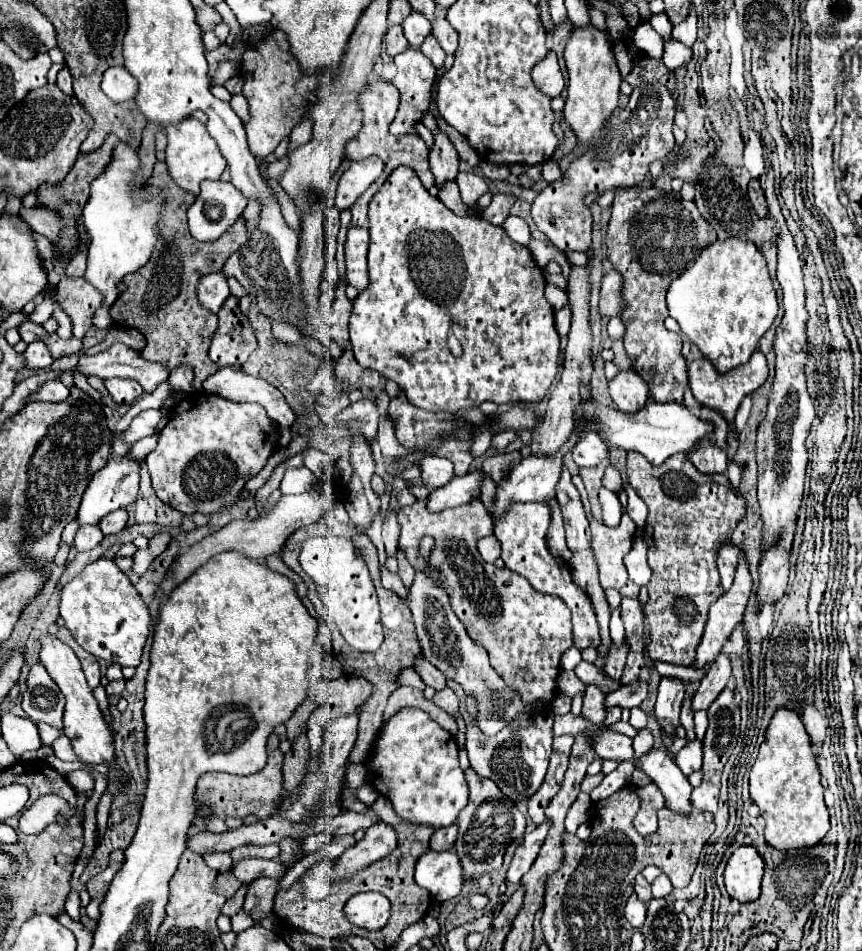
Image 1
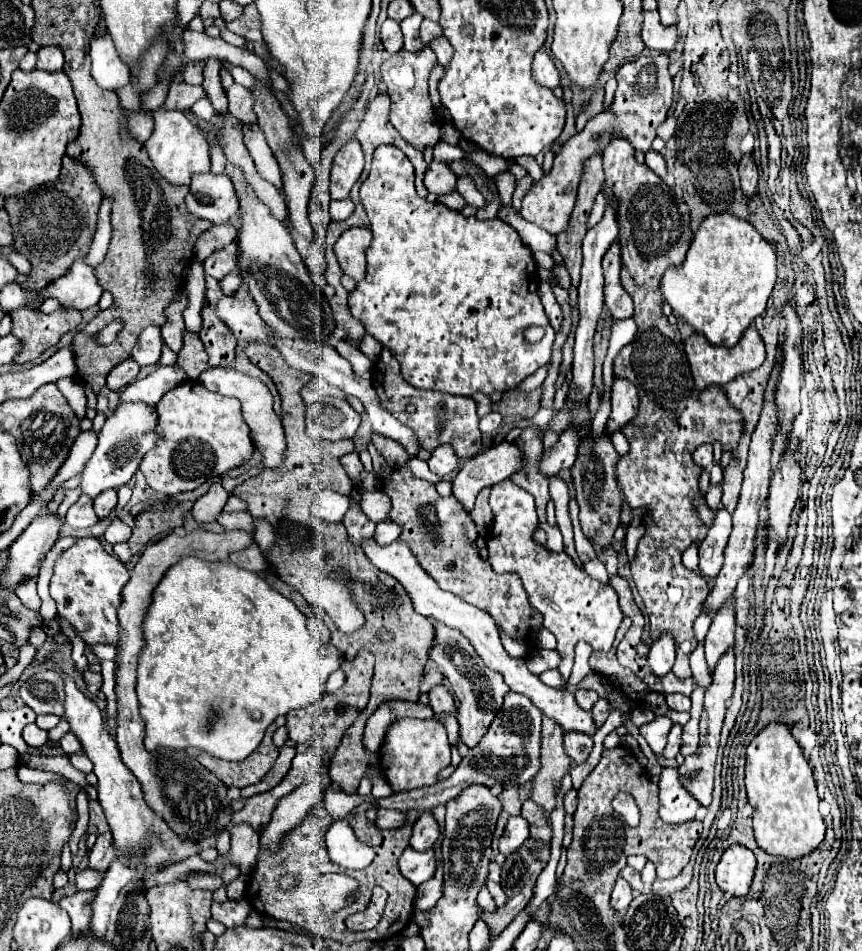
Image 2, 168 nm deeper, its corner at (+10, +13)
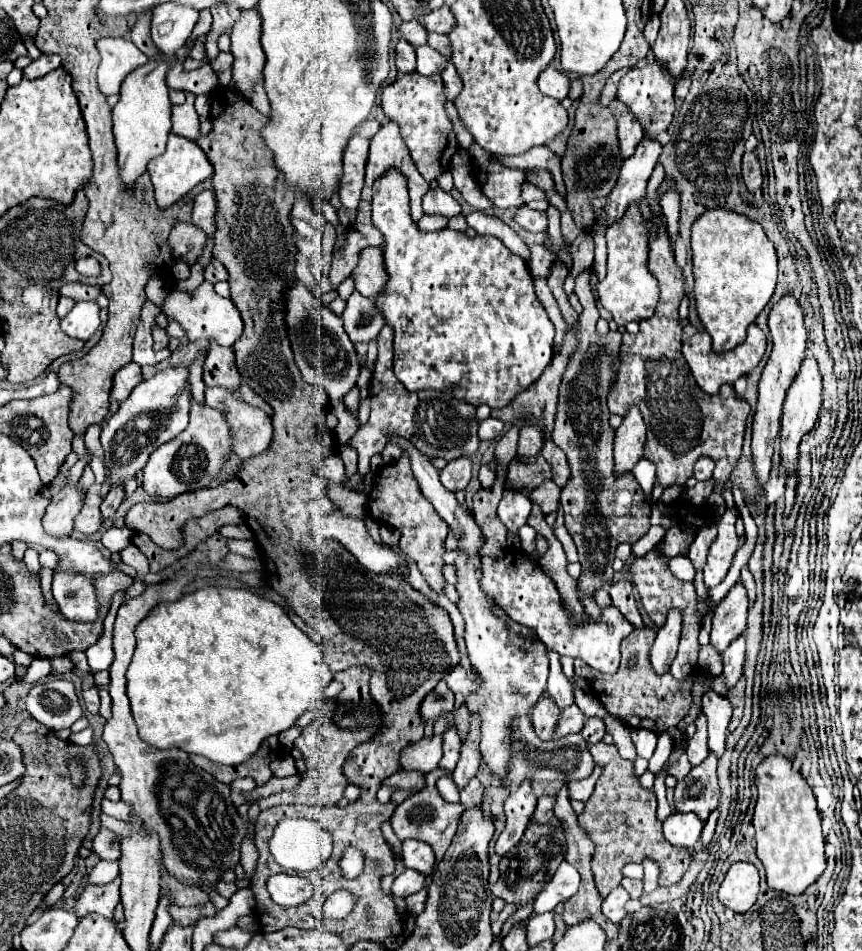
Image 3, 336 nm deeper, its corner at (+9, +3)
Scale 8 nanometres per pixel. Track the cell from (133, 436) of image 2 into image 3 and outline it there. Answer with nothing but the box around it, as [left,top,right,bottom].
[101,365,191,487]

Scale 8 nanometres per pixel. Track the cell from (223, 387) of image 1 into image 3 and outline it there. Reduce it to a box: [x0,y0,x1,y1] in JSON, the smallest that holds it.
[205,387,273,459]

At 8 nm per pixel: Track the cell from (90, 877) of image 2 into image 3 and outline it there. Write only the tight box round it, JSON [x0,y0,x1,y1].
[89,861,119,883]

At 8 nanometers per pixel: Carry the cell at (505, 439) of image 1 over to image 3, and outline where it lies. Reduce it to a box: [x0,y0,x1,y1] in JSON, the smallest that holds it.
[479,417,503,439]

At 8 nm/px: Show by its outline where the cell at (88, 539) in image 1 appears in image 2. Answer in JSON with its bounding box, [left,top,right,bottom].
[66,497,100,529]

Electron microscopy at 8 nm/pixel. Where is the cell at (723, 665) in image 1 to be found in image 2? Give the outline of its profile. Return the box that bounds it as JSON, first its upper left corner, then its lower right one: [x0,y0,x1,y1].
[704,603,734,673]

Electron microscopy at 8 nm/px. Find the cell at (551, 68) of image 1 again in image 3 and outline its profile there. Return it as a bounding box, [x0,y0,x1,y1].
[539,65,569,101]

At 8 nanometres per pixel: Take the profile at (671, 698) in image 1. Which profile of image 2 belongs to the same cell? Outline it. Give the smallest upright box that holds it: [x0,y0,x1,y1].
[648,635,676,677]

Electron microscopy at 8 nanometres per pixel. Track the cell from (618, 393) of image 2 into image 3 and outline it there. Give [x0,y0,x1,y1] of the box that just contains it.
[615,407,645,475]

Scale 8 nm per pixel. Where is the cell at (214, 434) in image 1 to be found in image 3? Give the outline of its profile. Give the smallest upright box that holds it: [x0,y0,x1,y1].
[141,401,231,499]

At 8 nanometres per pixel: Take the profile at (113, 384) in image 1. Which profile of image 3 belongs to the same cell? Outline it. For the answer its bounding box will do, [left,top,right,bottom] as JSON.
[111,363,143,401]

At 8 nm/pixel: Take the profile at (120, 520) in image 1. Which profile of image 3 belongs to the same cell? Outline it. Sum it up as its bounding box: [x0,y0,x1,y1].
[101,483,125,519]

